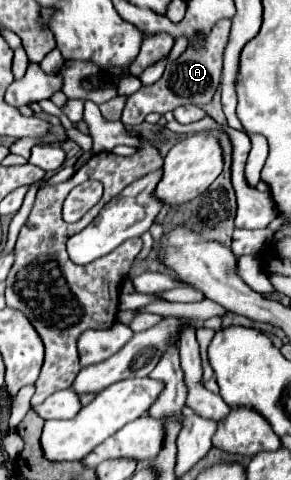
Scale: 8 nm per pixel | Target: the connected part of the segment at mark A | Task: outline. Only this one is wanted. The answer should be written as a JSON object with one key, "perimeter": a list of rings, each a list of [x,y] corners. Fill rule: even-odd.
{"perimeter":[[[219,20],[211,28],[211,32],[205,34],[201,46],[195,46],[195,42],[191,46],[187,46],[187,50],[175,62],[167,64],[159,82],[155,82],[151,86],[143,86],[141,90],[137,90],[133,96],[127,98],[121,122],[125,126],[137,126],[151,112],[165,114],[165,112],[175,110],[177,106],[185,106],[185,104],[195,104],[195,106],[209,104],[221,82],[221,66],[223,66],[221,58],[223,58],[225,42],[229,40],[229,30],[231,30],[231,20]]]}

